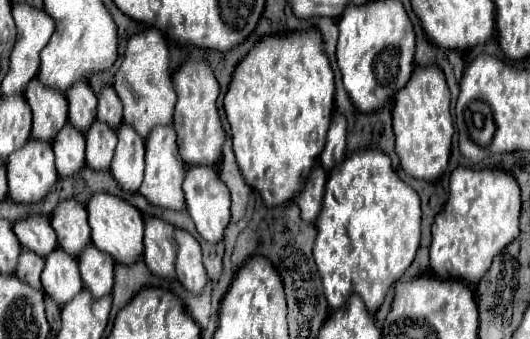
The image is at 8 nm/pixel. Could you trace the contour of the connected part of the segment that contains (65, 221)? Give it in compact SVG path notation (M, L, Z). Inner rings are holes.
M65 200L57 206L51 224L59 236L59 246L73 256L91 244L91 230L87 224L87 210L75 200Z

